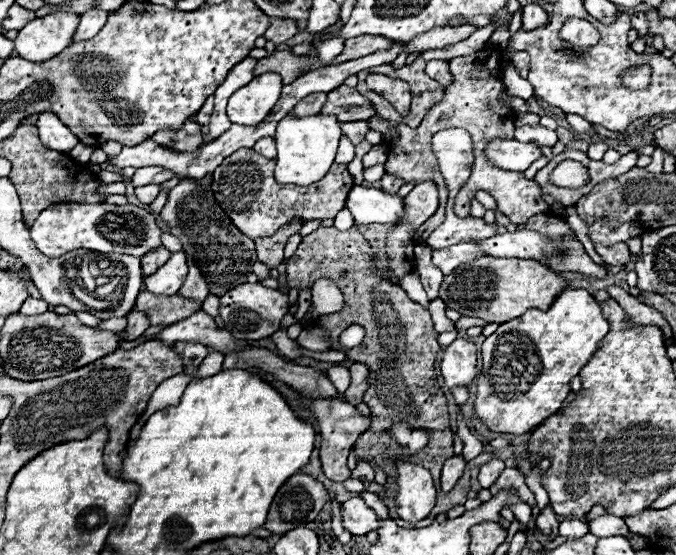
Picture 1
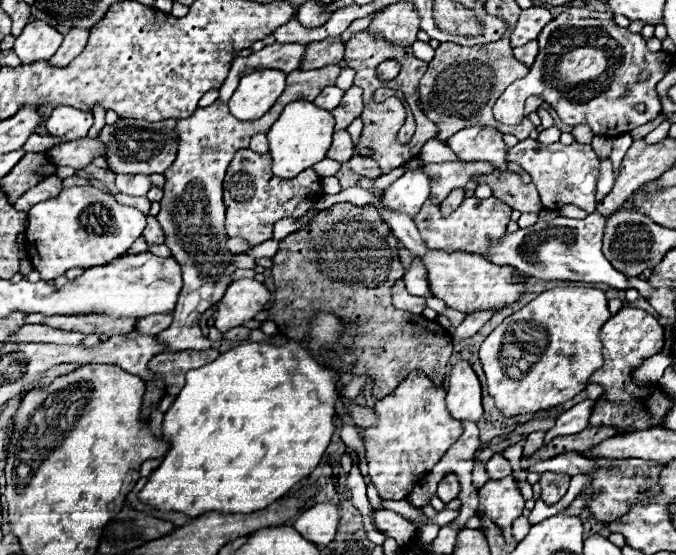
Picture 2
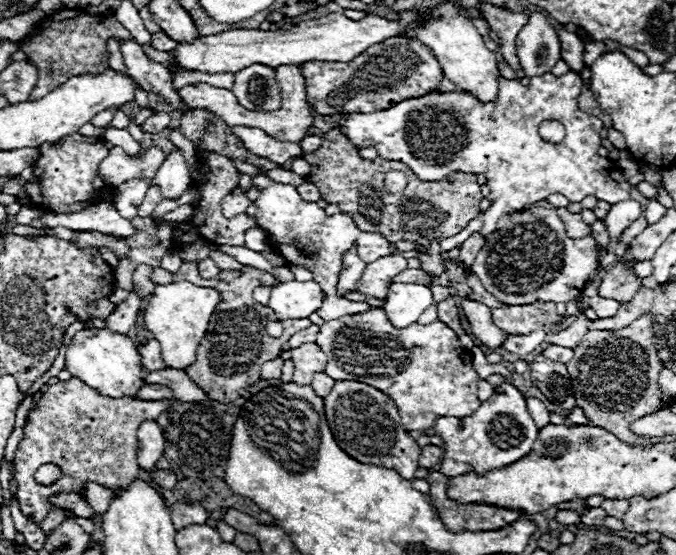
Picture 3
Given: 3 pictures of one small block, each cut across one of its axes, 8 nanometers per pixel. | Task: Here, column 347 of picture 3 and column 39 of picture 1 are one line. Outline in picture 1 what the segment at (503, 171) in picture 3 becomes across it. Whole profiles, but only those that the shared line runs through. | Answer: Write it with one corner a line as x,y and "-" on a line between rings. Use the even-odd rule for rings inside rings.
42,112
38,116
36,126
38,126
38,132
40,132
42,144
50,150
70,152
80,142
78,136
66,124
62,124
62,120
52,112

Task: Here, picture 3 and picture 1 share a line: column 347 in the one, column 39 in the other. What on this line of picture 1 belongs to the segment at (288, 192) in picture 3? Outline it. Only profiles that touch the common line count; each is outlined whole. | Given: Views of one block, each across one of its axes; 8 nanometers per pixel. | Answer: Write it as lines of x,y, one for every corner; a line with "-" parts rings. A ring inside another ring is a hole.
54,204
44,210
30,226
30,238
34,240
36,248
48,258
64,256
76,248
104,254
130,254
140,258
144,252
162,246
160,236
162,228
158,226
156,216
134,204
-
26,298
20,308
20,314
28,314
28,316
38,316
44,312
48,312
48,304
44,300
36,300
36,298

